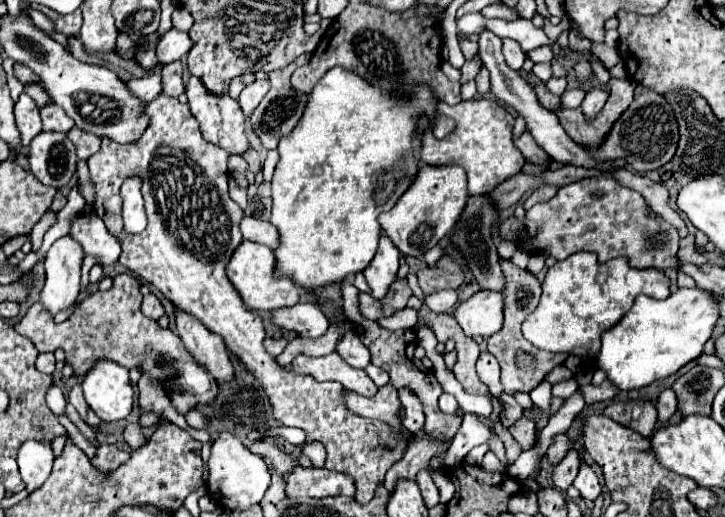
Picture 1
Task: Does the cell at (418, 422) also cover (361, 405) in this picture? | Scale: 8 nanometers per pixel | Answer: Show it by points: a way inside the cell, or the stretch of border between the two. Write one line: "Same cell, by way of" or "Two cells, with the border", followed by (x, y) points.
Two cells, with the border (397, 389), (398, 398), (401, 404), (399, 417), (402, 426), (405, 429)

